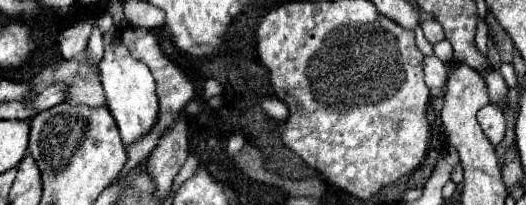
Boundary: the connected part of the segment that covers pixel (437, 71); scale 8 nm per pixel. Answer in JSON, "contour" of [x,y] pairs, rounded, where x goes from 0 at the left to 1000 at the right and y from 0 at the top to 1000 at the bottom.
{"contour":[[[806,278],[806,366],[810,366],[810,415],[821,424],[844,424],[848,395],[848,317],[829,278]]]}

